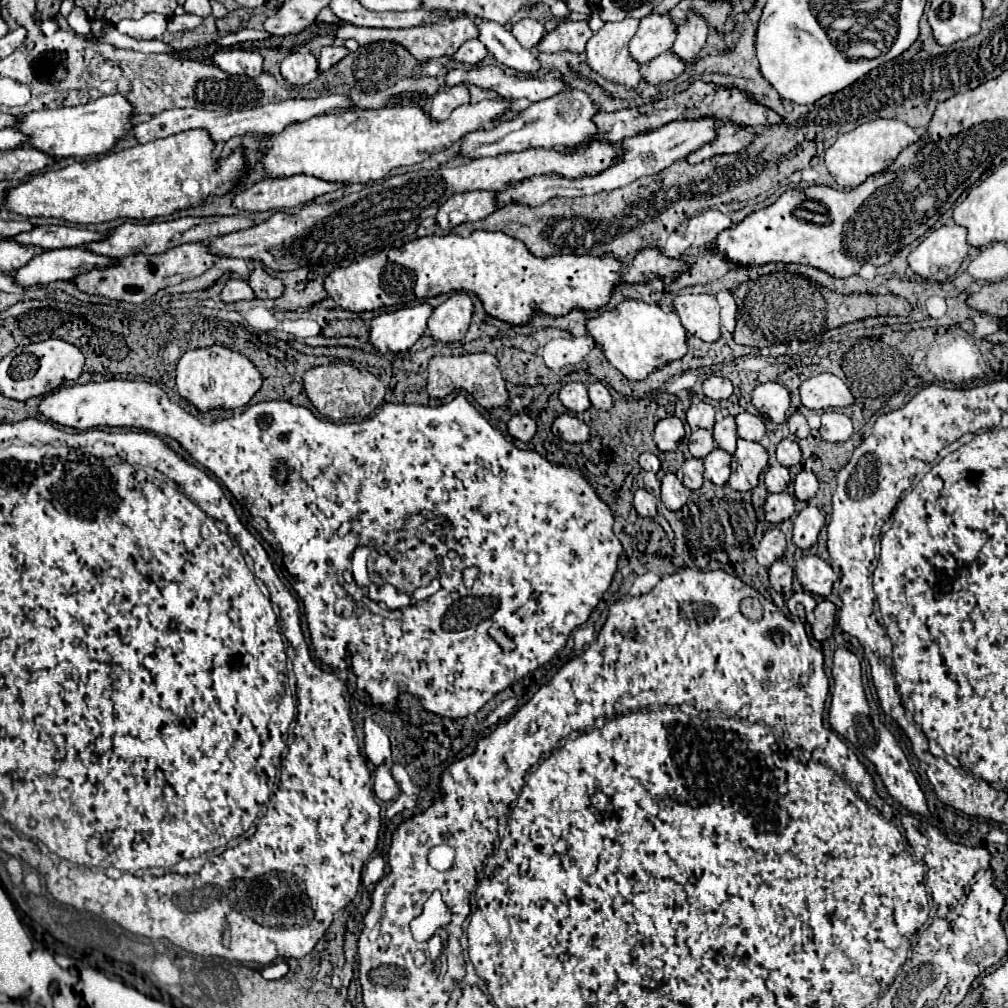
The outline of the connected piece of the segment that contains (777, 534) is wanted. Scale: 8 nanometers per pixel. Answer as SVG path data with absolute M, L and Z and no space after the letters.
M772 528L760 540L760 546L756 548L756 560L762 566L770 568L774 560L780 560L784 556L784 550L786 550L786 538L784 538L782 530Z

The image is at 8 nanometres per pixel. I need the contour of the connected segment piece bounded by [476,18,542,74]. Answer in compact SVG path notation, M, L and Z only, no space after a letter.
M476 18L476 24L480 30L480 42L498 62L522 74L534 74L542 68L540 60L530 50L524 50L512 32L508 32L504 26L480 18Z

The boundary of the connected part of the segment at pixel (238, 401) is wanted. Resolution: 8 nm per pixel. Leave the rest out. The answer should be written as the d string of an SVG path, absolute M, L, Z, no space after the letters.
M210 346L210 348L196 348L182 354L182 358L176 364L176 388L182 398L186 398L190 404L194 404L200 412L224 408L234 410L246 406L254 394L262 386L262 376L254 368L254 364L224 346Z

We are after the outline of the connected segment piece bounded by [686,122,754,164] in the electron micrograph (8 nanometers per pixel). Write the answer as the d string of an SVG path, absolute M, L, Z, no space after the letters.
M730 122L716 128L716 132L718 132L718 136L716 136L716 140L712 140L712 144L704 144L704 148L698 148L696 152L690 152L686 156L688 164L698 164L698 162L712 158L716 154L740 152L754 138L754 132L750 128L742 128L742 126L736 126L736 124L730 124Z

